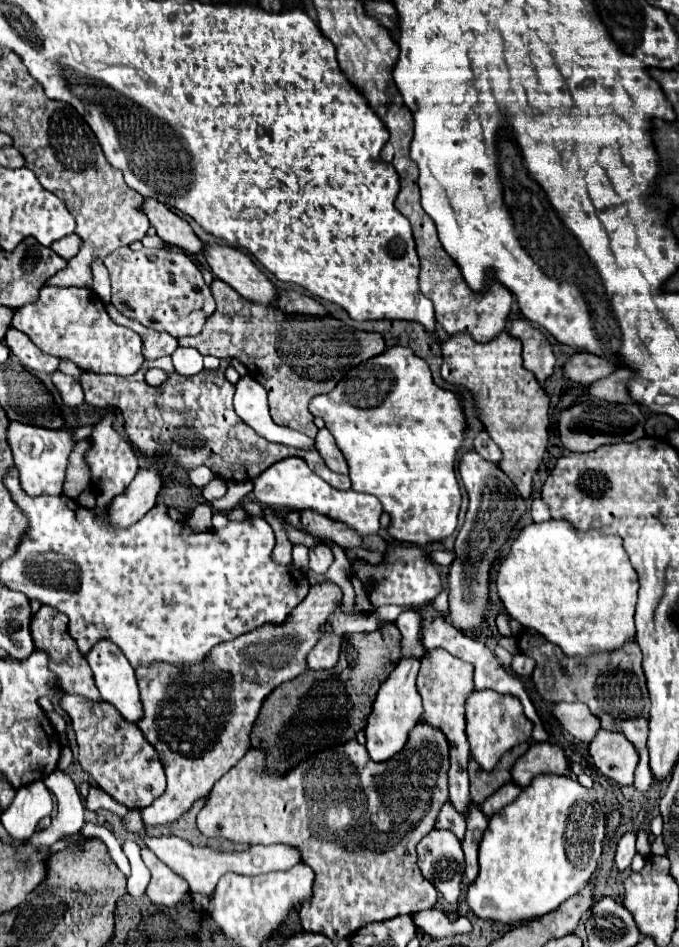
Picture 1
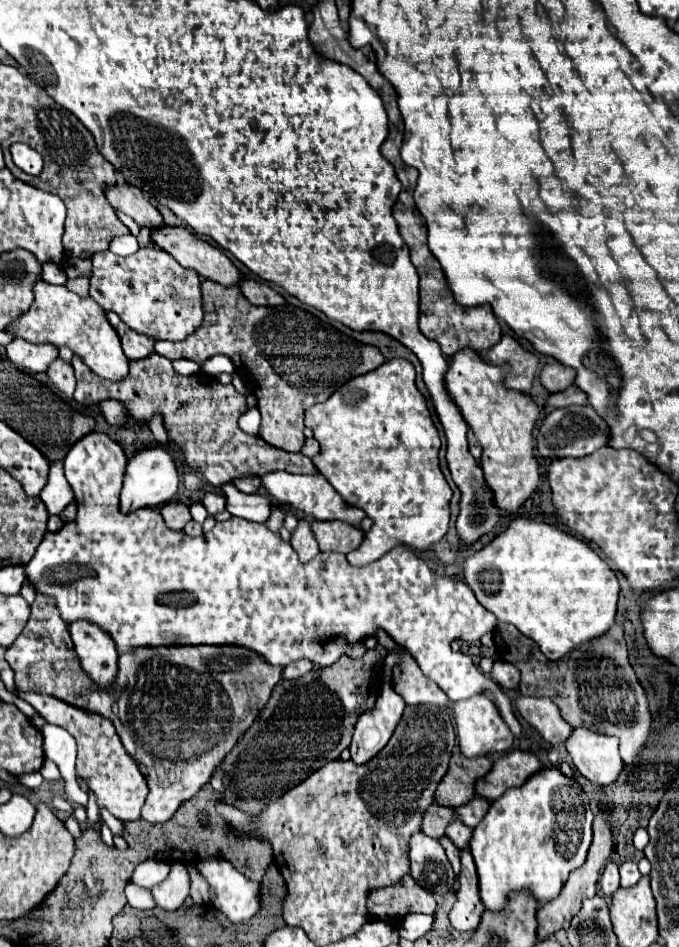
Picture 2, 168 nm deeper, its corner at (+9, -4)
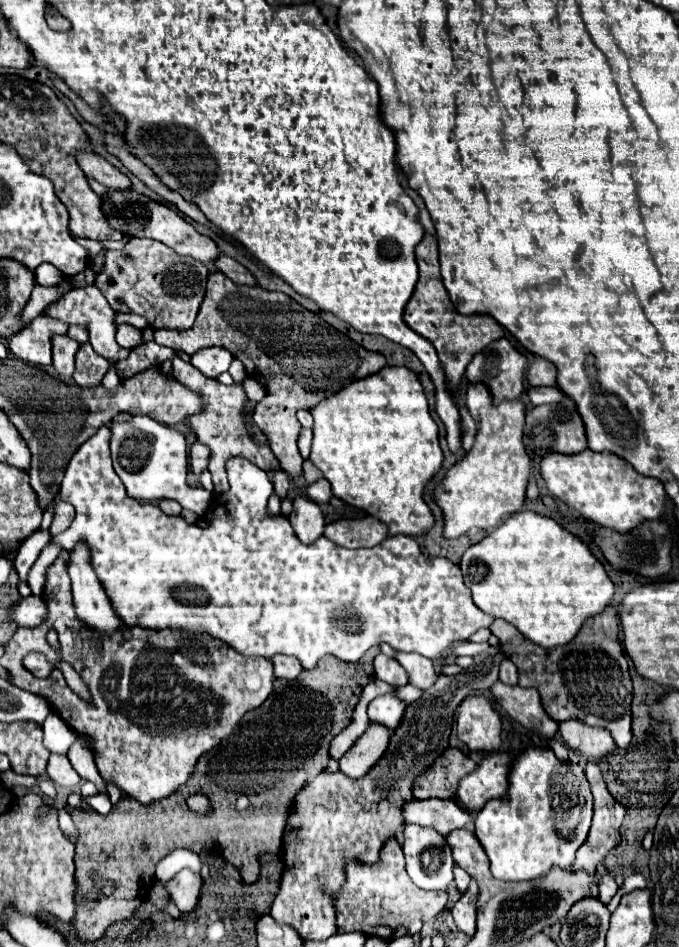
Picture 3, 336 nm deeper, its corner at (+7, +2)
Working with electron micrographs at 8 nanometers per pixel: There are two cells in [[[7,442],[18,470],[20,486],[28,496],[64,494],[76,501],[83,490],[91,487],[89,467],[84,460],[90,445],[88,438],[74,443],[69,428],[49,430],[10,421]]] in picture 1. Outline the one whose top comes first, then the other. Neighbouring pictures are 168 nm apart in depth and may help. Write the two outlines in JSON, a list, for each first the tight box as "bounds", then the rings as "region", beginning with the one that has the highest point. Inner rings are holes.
[{"bounds":[7,421,74,496],"region":[[[10,421],[7,442],[11,448],[19,483],[28,496],[61,495],[66,479],[68,458],[74,450],[71,429],[49,430]]]},{"bounds":[62,438,91,501],"region":[[[88,438],[74,443],[74,450],[72,450],[68,458],[62,494],[73,501],[76,501],[83,490],[91,487],[89,467],[84,460],[85,451],[89,448],[89,445]]]}]

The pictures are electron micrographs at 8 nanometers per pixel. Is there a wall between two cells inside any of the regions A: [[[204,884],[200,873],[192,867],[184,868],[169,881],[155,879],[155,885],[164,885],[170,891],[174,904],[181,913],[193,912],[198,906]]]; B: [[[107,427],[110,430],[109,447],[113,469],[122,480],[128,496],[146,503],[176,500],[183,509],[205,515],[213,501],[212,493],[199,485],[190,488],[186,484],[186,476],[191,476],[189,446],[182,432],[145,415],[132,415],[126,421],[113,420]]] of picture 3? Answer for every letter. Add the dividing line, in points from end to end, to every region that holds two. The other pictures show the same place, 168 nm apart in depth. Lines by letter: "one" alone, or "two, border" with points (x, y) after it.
A: one
B: one

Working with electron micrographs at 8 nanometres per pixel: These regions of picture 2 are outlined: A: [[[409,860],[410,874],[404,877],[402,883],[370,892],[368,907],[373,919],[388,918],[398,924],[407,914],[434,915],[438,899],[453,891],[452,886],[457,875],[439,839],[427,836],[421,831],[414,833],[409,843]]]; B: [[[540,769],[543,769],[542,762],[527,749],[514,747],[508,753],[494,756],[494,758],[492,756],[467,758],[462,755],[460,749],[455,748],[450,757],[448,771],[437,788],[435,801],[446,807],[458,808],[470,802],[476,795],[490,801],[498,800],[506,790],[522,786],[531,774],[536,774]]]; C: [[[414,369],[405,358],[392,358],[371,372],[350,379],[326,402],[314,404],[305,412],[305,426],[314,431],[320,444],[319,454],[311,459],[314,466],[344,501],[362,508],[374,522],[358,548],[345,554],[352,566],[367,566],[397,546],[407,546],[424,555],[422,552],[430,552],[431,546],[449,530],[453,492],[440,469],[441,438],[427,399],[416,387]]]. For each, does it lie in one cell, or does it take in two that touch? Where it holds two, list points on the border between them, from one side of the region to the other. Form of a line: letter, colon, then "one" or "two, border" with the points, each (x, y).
A: two, border (408, 875), (422, 888), (438, 898)
B: two, border (493, 758), (491, 768), (475, 783), (475, 792), (477, 794)
C: one

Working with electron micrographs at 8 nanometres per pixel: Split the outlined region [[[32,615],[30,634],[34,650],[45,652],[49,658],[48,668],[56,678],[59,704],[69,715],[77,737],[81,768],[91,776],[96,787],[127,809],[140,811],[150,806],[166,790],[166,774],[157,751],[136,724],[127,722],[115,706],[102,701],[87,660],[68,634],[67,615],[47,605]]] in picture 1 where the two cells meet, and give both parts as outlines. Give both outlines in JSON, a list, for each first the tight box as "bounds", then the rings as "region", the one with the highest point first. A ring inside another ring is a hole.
[{"bounds":[30,605,102,701],"region":[[[42,605],[37,613],[32,614],[30,634],[33,639],[34,650],[41,650],[49,658],[48,668],[56,678],[59,694],[78,695],[93,701],[102,701],[101,693],[94,681],[91,668],[77,647],[75,640],[68,634],[68,617],[52,608]]]},{"bounds":[59,694,166,810],"region":[[[59,694],[61,708],[69,715],[79,746],[78,762],[101,788],[127,809],[141,810],[150,806],[166,790],[166,774],[157,751],[136,724],[123,718],[115,706],[108,702],[94,703],[83,696]]]}]

